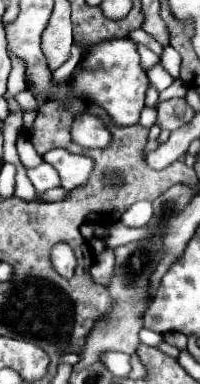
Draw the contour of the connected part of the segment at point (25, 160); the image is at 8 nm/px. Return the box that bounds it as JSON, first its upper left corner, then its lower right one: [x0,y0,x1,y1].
[17,135,43,167]

